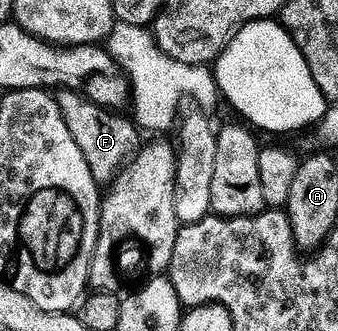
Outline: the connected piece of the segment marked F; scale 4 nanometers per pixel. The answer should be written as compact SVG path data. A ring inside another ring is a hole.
M60 90L56 96L58 106L61 107L62 118L69 133L76 140L77 147L89 163L89 171L97 183L114 182L128 160L134 157L142 148L140 130L127 116L116 112L103 110L99 105L93 104L76 90Z

